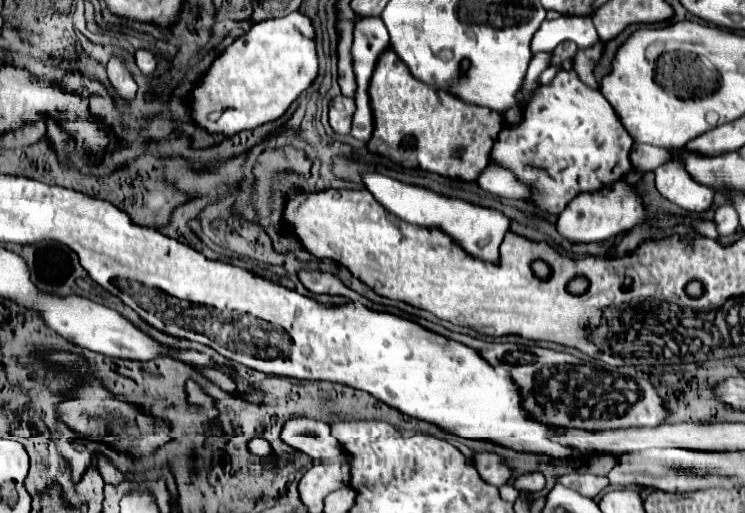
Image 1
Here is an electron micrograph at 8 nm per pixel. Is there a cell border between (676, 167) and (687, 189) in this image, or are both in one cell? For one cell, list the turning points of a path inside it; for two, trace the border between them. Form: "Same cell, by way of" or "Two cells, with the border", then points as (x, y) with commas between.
Same cell, by way of (682, 178)

